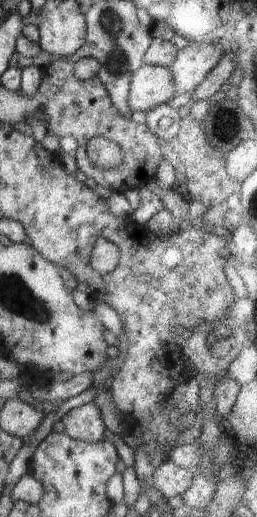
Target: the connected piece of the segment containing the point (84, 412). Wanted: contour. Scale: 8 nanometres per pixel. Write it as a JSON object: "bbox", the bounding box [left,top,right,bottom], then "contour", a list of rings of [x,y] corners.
{"bbox":[61,401,107,443],"contour":[[[93,401],[70,410],[61,422],[65,433],[74,440],[96,443],[105,439],[107,428],[104,426],[100,408]]]}

